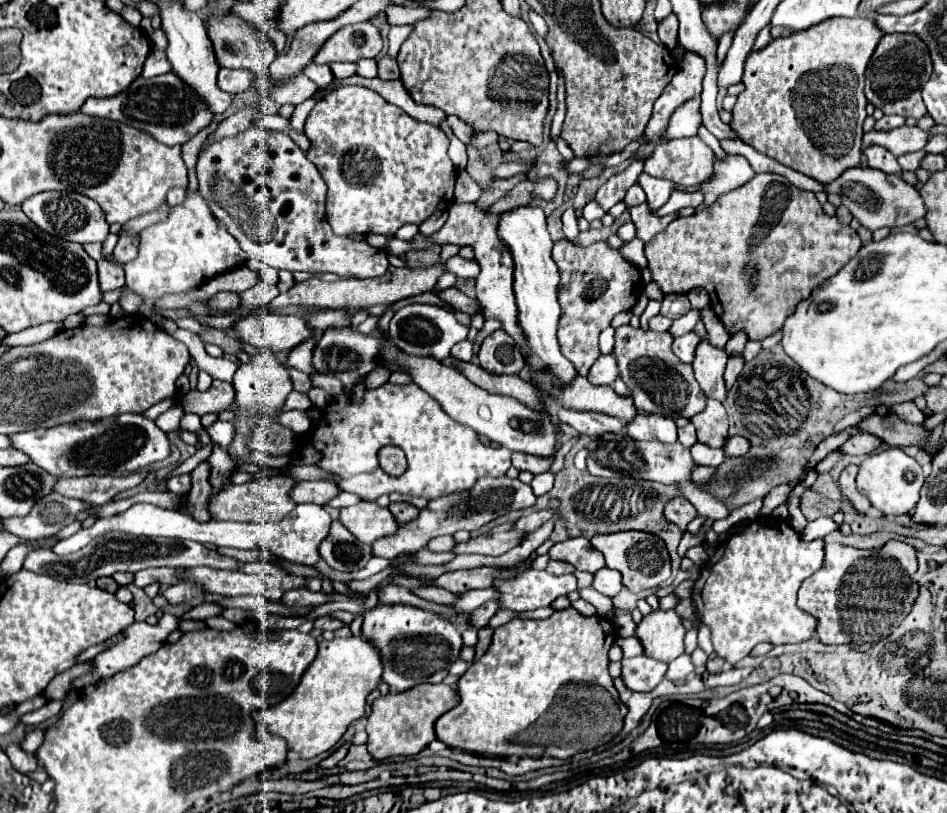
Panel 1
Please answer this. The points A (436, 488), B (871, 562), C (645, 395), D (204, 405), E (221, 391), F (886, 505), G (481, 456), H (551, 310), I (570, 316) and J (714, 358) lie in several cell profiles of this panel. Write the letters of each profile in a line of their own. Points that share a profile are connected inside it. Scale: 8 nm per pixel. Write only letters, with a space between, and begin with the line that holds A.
A G
B
C
D E
F
H
I
J

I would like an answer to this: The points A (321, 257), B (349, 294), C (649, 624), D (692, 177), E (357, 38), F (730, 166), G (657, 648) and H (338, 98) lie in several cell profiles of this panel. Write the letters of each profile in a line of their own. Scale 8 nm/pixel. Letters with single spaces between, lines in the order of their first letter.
A
B
C G
D
E
F
H

